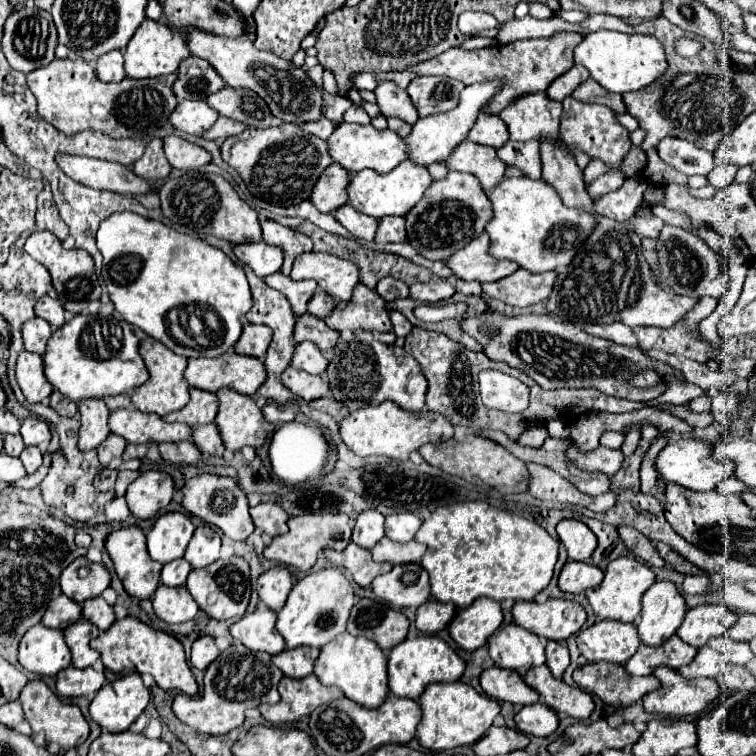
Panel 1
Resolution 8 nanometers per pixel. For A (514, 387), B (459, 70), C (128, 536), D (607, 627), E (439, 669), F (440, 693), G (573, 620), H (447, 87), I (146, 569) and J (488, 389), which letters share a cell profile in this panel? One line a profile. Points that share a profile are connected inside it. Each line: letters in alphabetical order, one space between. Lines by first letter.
A J
B
C I
D
E
F
G
H

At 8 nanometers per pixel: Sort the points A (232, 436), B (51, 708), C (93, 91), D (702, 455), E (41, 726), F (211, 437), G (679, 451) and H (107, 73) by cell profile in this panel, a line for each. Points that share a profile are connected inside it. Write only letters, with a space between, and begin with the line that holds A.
A
B E
C
D G
F
H

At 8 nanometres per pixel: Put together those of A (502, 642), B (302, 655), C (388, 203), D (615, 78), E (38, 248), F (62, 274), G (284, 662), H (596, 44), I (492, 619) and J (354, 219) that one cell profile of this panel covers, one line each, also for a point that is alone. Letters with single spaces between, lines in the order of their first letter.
A
B G
C
D H
E F
I
J

